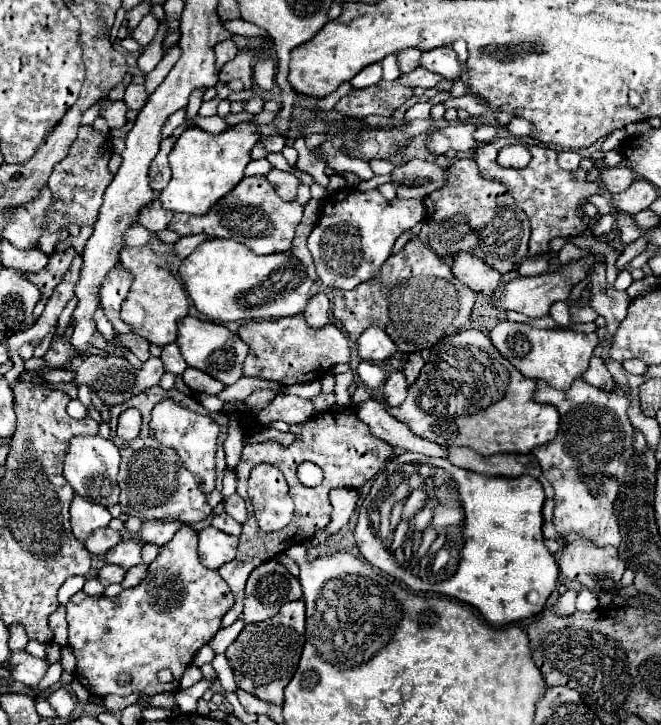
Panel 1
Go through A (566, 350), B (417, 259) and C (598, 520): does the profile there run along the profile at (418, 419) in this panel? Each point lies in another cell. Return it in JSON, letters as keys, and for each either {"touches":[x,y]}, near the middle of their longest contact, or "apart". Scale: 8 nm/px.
{"A":{"touches":[508,360]},"B":{"touches":[447,337]},"C":{"touches":[553,406]}}

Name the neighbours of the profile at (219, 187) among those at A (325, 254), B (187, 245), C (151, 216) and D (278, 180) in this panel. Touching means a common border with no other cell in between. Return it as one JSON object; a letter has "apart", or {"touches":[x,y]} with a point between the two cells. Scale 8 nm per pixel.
{"A":"apart","B":"apart","C":{"touches":[164,207]},"D":"apart"}

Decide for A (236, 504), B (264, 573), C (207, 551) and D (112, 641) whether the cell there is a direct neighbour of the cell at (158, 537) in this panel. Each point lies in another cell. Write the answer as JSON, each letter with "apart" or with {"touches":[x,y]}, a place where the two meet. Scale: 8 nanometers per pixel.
{"A":"apart","B":"apart","C":"apart","D":{"touches":[172,536]}}

